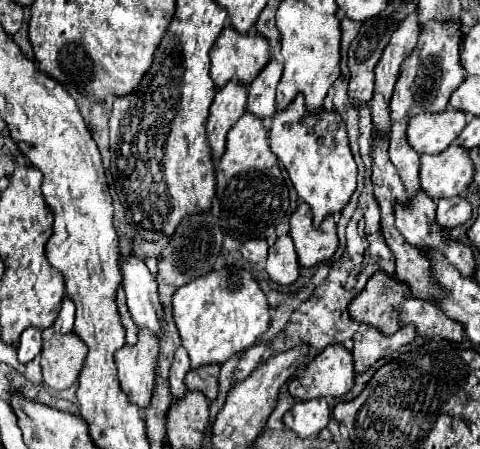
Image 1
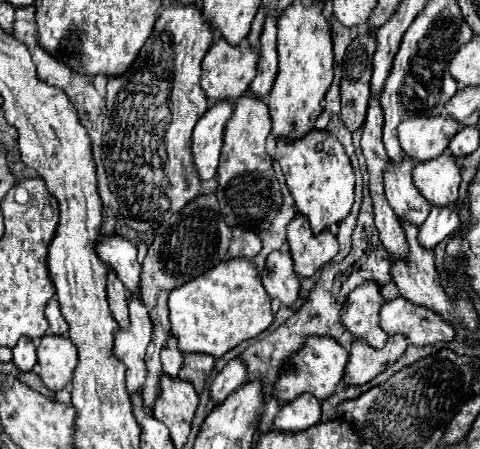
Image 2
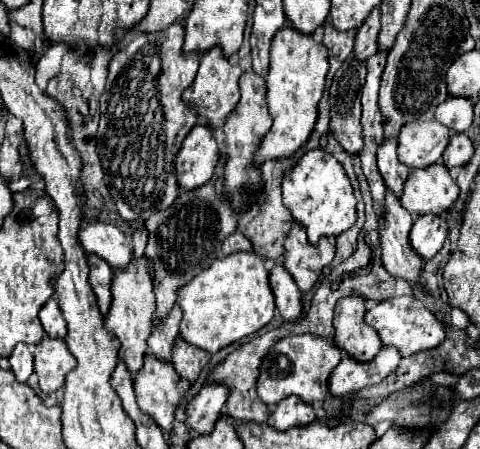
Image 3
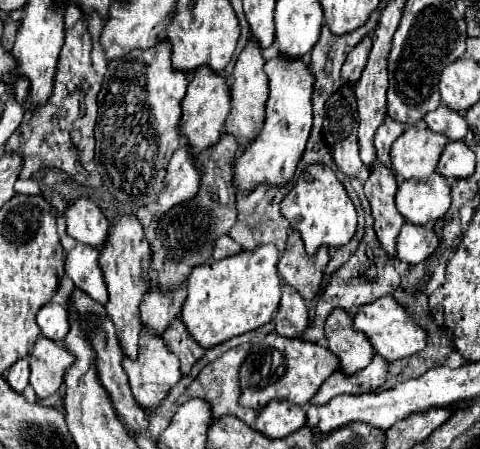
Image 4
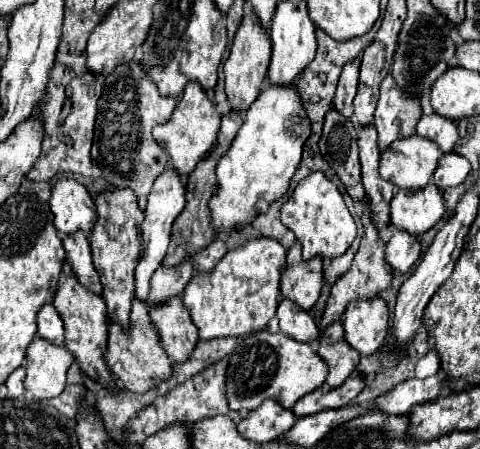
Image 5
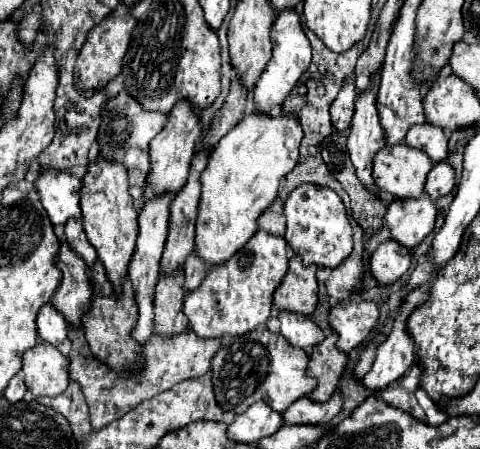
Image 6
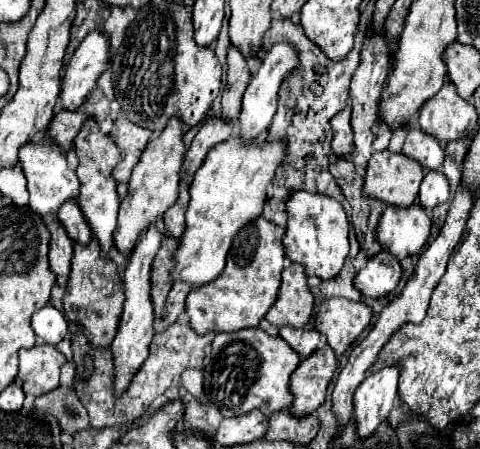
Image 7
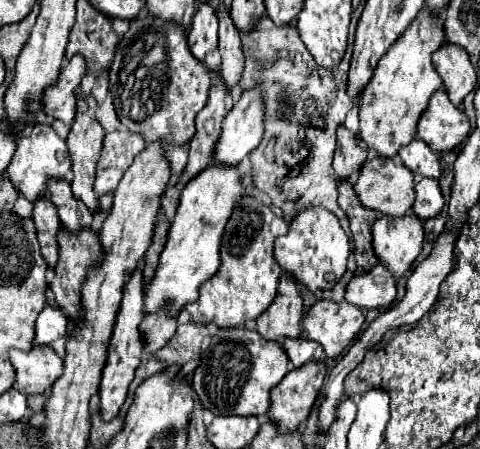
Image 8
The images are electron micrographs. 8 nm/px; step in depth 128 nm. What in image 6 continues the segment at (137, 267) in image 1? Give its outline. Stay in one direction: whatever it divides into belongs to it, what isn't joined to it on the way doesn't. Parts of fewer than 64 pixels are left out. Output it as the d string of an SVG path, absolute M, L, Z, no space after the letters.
M42 168L34 186L52 224L66 224L68 218L80 220L80 178L70 172Z

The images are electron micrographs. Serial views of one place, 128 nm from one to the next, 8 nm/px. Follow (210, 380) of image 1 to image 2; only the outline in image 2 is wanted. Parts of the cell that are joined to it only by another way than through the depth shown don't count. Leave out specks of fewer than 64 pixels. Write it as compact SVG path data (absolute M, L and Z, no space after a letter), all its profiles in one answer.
M184 354L184 364L178 372L180 380L188 380L194 384L196 392L202 392L206 378L214 368L214 358L208 354Z

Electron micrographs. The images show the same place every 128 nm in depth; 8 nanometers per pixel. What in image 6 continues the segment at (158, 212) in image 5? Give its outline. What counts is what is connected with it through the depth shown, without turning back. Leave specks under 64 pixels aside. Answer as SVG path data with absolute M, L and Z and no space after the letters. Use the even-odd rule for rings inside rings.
M186 100L176 102L176 106L168 114L168 122L164 124L164 130L150 142L150 170L146 176L146 186L150 188L150 194L146 194L144 188L142 202L146 202L152 196L162 196L162 194L176 196L180 192L180 188L186 182L190 160L192 154L196 152L196 140L200 138L200 134L202 134L200 118L194 114L192 106L188 106ZM164 196L164 200L148 200L148 204L144 204L144 208L140 210L140 218L138 218L138 238L136 238L136 248L132 254L132 260L128 264L128 278L132 280L132 288L134 288L134 298L138 304L138 320L132 328L132 340L138 342L140 346L144 346L150 336L154 334L154 310L152 310L152 300L154 300L154 286L156 286L156 276L160 274L160 258L162 258L162 250L164 250L164 240L168 234L168 208L170 208L168 196Z

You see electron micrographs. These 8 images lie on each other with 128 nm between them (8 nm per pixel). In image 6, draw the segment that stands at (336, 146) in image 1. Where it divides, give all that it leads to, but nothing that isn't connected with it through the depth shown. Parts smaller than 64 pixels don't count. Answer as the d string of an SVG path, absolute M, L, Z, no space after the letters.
M302 184L292 190L284 202L286 214L286 242L302 258L304 264L336 268L352 252L352 228L346 208L336 192L330 188L316 188L316 184Z

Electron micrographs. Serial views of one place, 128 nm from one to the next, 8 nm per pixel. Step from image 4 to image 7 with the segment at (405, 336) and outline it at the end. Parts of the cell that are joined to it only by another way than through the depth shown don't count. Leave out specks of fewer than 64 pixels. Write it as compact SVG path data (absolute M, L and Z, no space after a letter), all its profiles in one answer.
M330 298L318 306L316 330L326 336L328 346L336 356L344 354L352 342L370 324L372 310L364 302L352 302L346 298Z

